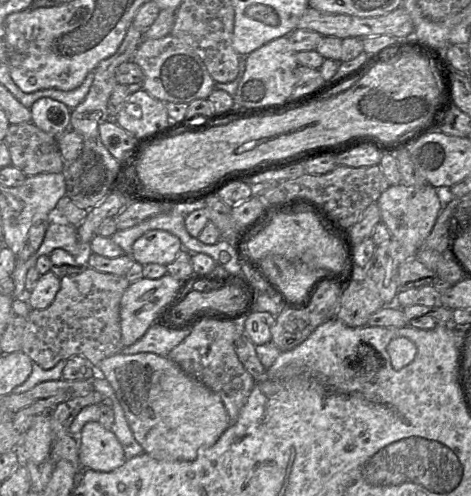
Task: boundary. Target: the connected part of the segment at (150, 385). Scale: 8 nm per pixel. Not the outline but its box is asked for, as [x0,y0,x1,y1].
[98,352,230,461]

